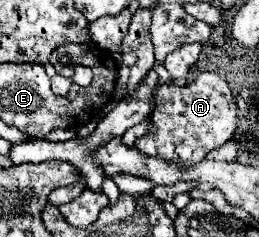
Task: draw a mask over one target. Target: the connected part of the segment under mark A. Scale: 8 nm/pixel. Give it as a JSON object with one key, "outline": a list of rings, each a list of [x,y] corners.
{"outline":[[[200,73],[192,83],[178,87],[172,81],[160,83],[154,93],[152,125],[146,135],[136,139],[136,147],[152,157],[194,165],[212,149],[222,147],[236,131],[236,101],[228,83],[216,73]]]}

